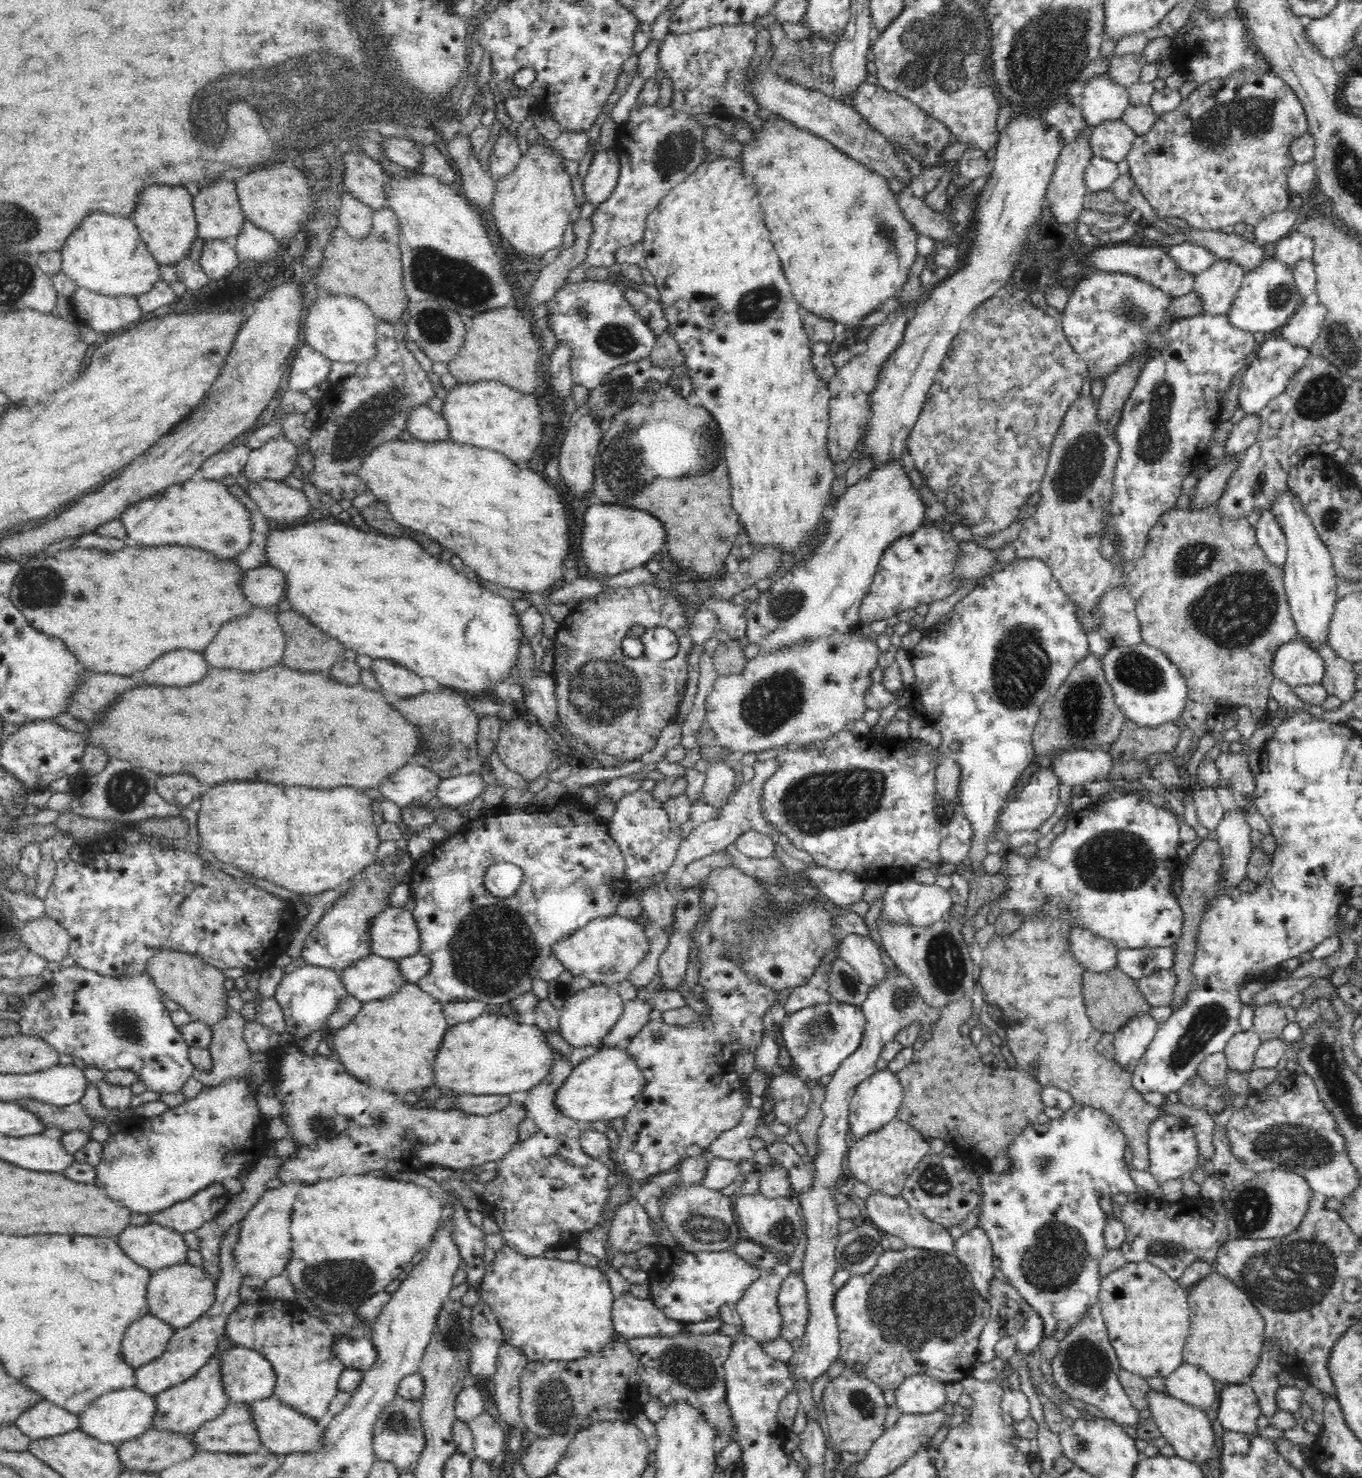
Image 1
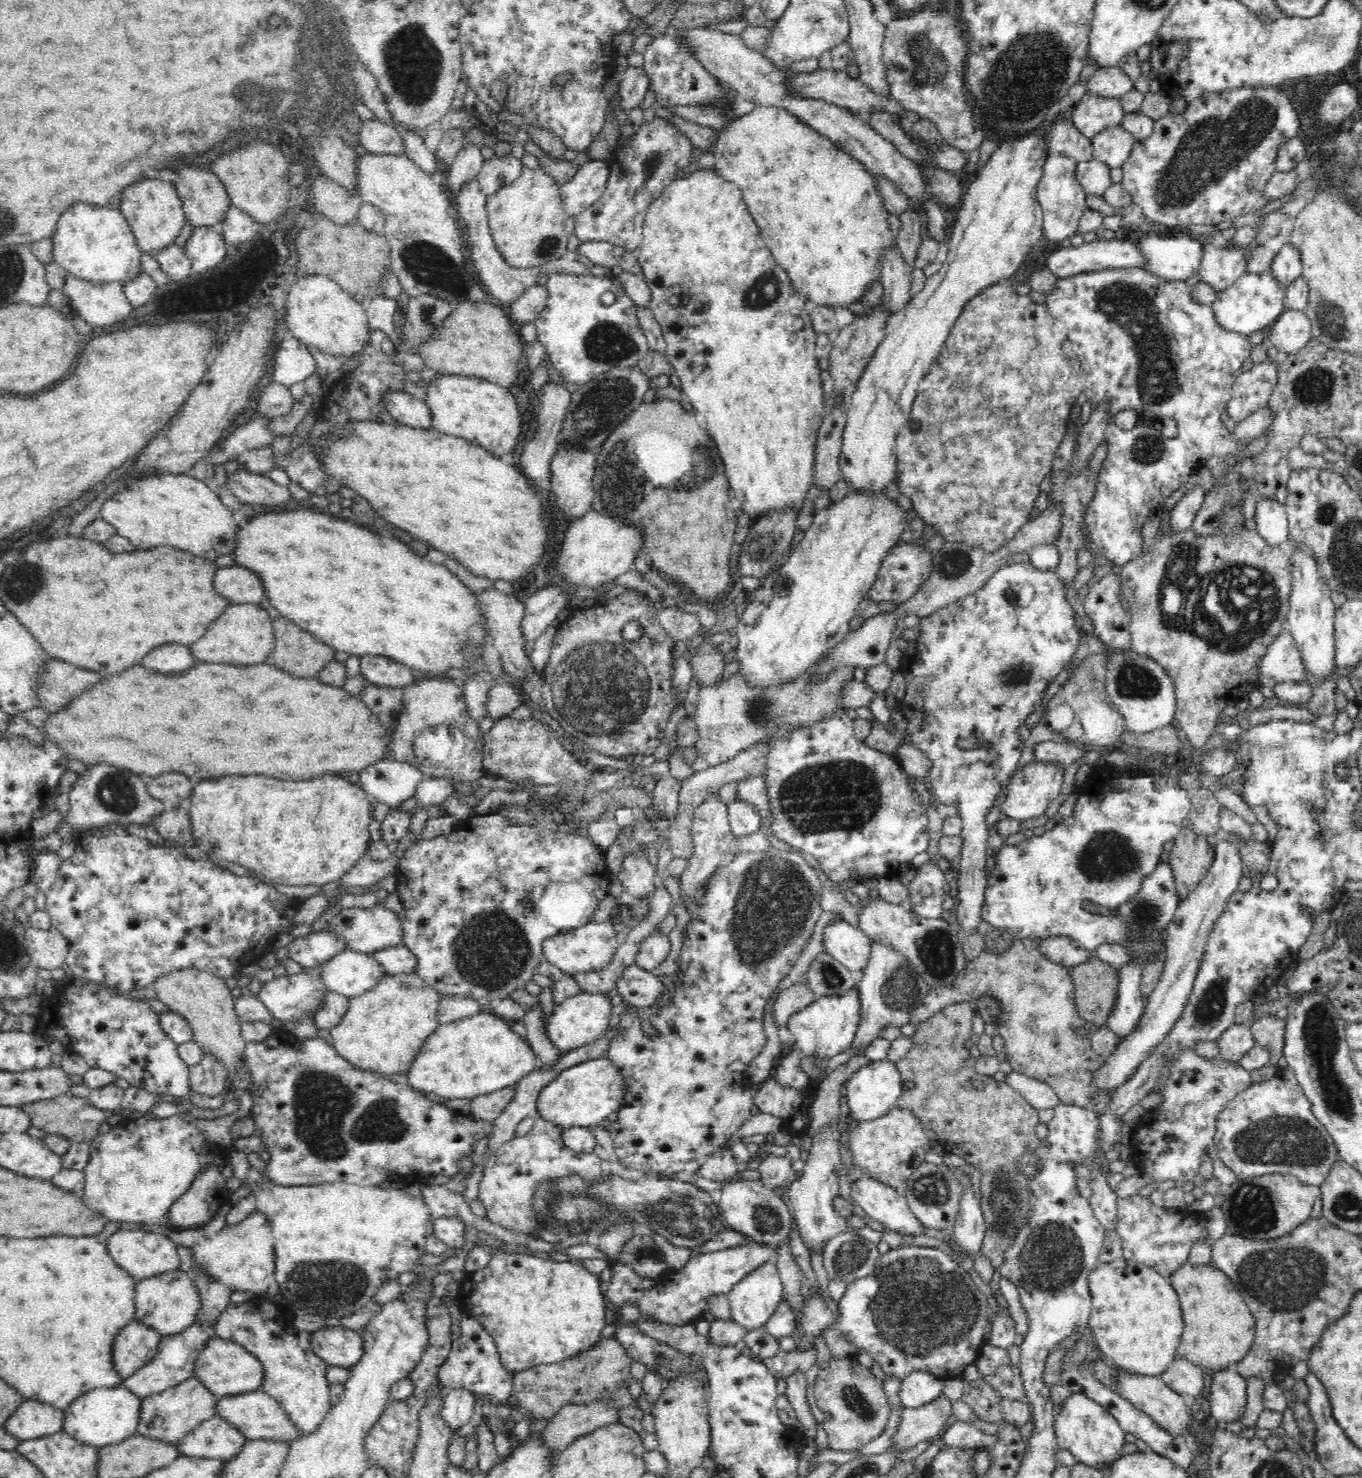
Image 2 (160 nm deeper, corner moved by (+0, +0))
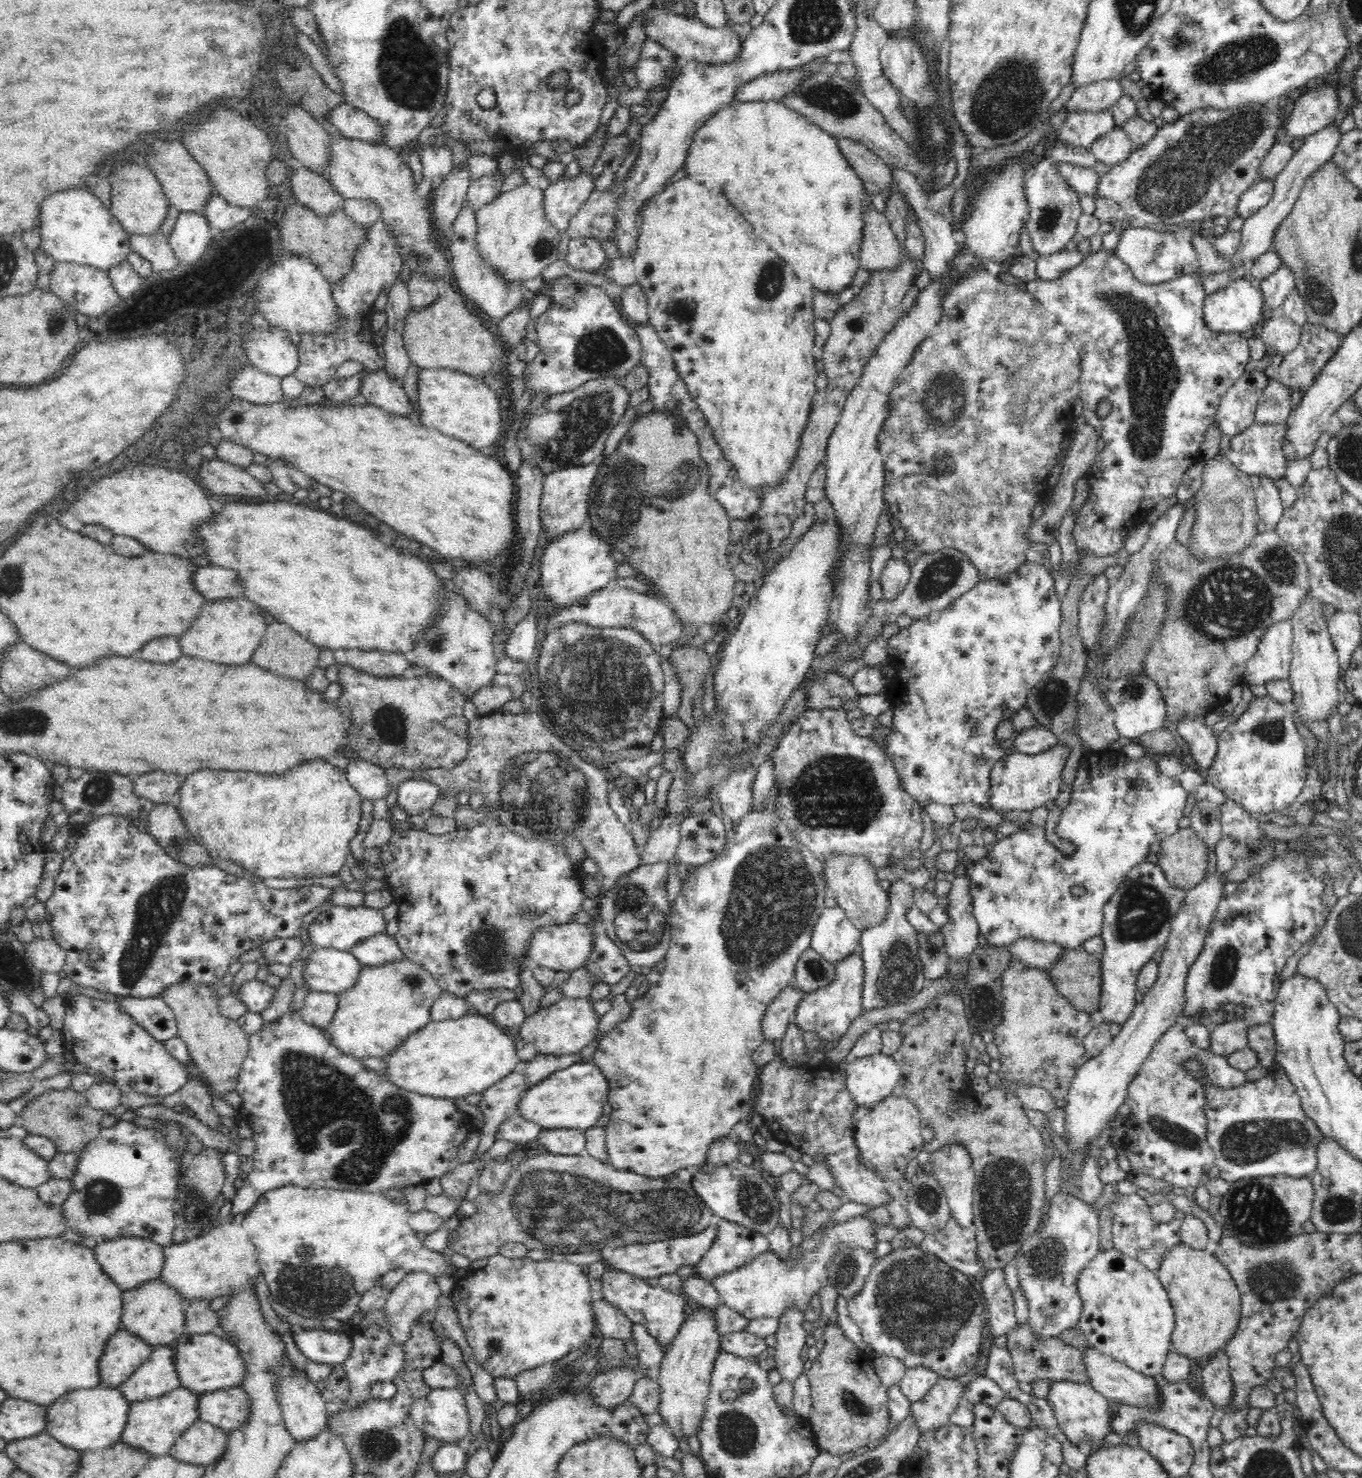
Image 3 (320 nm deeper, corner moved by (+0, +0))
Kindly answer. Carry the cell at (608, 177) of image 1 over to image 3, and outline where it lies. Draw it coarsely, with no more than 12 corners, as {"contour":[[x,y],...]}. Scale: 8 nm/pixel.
{"contour":[[590,169],[545,190],[546,217],[561,232],[596,190]]}

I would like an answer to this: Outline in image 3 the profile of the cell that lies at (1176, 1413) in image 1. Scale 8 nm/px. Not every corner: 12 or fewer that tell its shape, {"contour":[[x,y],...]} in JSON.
{"contour":[[1084,1351],[1090,1385],[1110,1401],[1160,1410],[1159,1379]]}

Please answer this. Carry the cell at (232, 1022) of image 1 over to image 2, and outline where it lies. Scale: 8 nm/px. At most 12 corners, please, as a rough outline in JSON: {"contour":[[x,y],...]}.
{"contour":[[206,1052],[189,1067],[191,1091],[206,1096],[230,1091],[229,1070]]}

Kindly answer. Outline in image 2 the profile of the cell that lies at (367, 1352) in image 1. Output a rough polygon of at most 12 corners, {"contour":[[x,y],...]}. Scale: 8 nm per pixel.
{"contour":[[342,1325],[313,1333],[316,1354],[351,1368],[364,1356],[360,1333]]}

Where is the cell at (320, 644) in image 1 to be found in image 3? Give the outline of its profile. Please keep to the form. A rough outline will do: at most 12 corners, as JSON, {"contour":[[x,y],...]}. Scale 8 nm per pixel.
{"contour":[[275,620],[251,662],[303,681],[321,647]]}

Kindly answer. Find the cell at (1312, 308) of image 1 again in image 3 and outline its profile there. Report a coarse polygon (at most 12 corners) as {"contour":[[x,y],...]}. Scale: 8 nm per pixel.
{"contour":[[1286,315],[1268,319],[1261,339],[1267,356],[1300,345],[1302,326]]}

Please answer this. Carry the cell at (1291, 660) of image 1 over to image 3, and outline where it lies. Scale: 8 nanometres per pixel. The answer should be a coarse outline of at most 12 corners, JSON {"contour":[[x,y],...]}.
{"contour":[[1291,620],[1270,626],[1245,684],[1290,677]]}

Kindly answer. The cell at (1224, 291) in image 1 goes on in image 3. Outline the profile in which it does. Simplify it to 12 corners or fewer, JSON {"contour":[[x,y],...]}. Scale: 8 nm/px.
{"contour":[[1332,124],[1305,138],[1267,206],[1244,220],[1241,243],[1224,257],[1194,234],[1201,275],[1250,270],[1310,176],[1332,160],[1342,133]]}

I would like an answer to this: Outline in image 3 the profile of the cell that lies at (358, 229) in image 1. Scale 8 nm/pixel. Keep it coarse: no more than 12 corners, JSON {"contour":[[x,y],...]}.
{"contour":[[301,167],[289,174],[292,194],[320,216],[347,199],[330,179]]}

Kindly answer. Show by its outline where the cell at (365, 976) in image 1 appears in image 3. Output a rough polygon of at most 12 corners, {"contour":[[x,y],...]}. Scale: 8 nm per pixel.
{"contour":[[315,947],[304,958],[309,990],[338,995],[364,967],[352,951]]}

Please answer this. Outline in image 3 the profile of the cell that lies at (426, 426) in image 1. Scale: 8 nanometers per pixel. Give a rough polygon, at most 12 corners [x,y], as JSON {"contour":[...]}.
{"contour":[[384,369],[364,378],[360,394],[387,413],[415,421],[402,382]]}

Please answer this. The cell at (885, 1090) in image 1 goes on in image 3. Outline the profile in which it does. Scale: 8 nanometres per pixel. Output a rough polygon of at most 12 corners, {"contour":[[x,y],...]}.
{"contour":[[874,1054],[843,1064],[846,1089],[872,1109],[895,1092],[902,1070]]}

